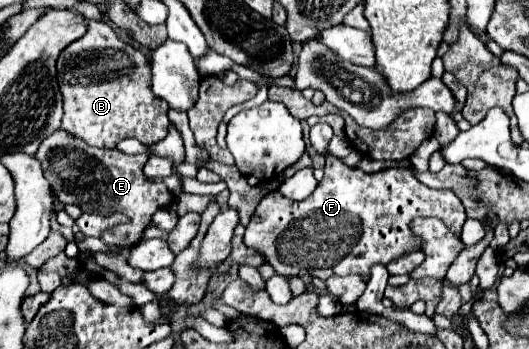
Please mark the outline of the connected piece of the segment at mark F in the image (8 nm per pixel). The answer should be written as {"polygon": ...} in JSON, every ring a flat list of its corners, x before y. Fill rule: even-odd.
{"polygon":[[329,156,325,164,323,180,317,184,315,192,303,202,291,202,283,198,277,190,269,192,263,198,263,202,259,202,247,226,245,244,253,250,263,252,265,260,281,276,299,276,299,278,317,276,321,280,327,280,329,276,335,276,335,274,337,276,369,274,375,262,389,264,391,260,411,250,419,250,419,238,411,236,411,228,409,228,409,222,415,216,441,218,455,234,461,234,461,226,465,222,463,204,451,190,433,190,433,188,423,186,409,168,397,166,397,168,387,168,375,174,367,174,359,168,345,166,335,156]]}

